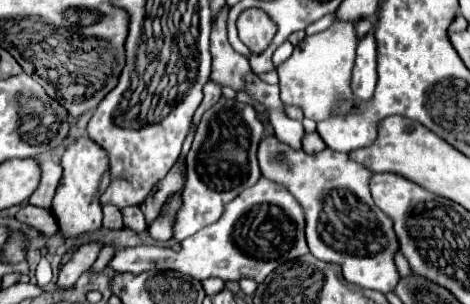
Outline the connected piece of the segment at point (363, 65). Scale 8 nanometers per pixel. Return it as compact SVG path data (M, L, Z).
M368 33L362 41L358 41L350 87L352 87L352 93L358 101L370 101L374 97L374 87L376 87L376 41L374 41L372 33Z

